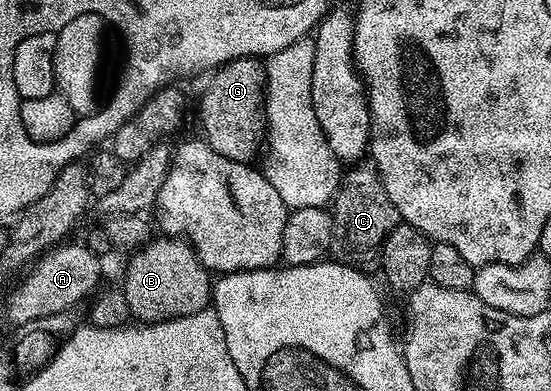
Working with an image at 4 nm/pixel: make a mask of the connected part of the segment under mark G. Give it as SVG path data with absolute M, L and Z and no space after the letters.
M246 56L245 58L237 58L230 60L221 68L214 69L210 73L211 81L207 84L207 89L203 92L203 97L199 100L199 124L203 127L201 132L202 139L206 140L209 146L213 146L213 150L217 150L217 154L225 154L225 158L233 158L234 160L241 160L244 162L254 161L254 156L258 157L261 152L261 141L265 136L265 117L263 115L263 97L265 95L265 68L258 59Z

